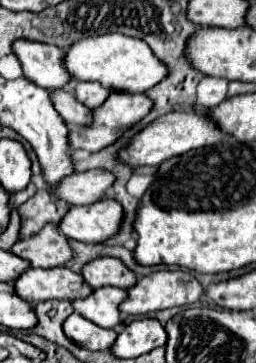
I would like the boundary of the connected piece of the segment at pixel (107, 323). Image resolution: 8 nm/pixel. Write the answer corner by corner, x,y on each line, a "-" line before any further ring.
102,286
90,292
90,296
74,300
74,312
82,314
86,320
102,326
102,328
114,328
122,324
120,318
120,310
118,304
124,298
124,290
122,288
114,288
114,286

